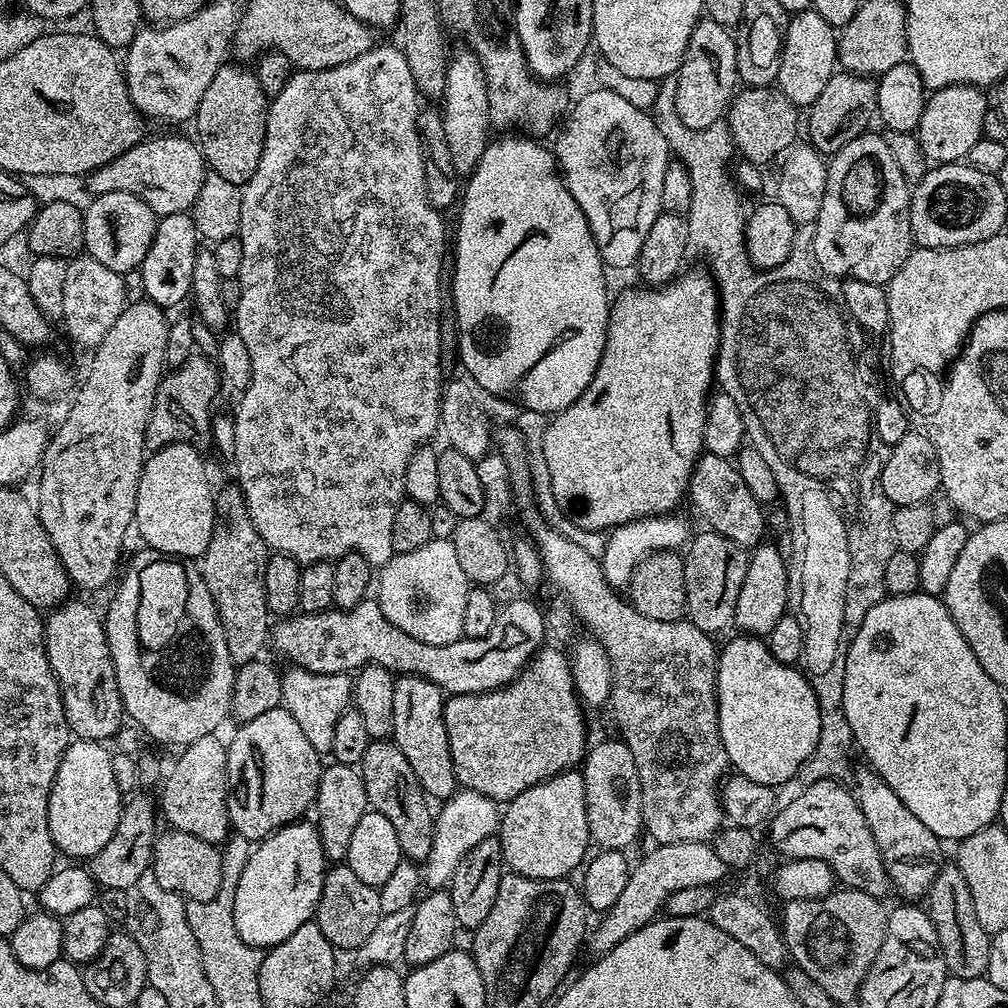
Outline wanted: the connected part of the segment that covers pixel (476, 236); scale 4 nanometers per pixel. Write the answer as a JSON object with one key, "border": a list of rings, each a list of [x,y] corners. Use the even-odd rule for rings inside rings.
{"border":[[[504,134],[501,140],[493,139],[488,145],[488,149],[482,154],[482,158],[477,162],[476,169],[467,177],[468,185],[464,184],[462,188],[462,199],[459,201],[460,221],[456,224],[456,269],[451,269],[450,280],[452,276],[452,292],[450,288],[450,300],[456,303],[456,316],[454,315],[454,327],[456,330],[456,339],[458,341],[458,353],[460,352],[460,360],[464,363],[467,375],[470,377],[473,385],[481,393],[489,392],[492,396],[509,396],[530,412],[543,412],[545,414],[555,414],[561,412],[566,406],[570,406],[582,394],[582,390],[586,390],[586,386],[590,386],[590,378],[594,378],[594,370],[598,370],[598,362],[602,358],[602,350],[606,346],[606,330],[608,329],[608,310],[610,307],[610,295],[608,296],[608,280],[604,277],[606,273],[606,265],[600,256],[598,246],[594,242],[594,234],[590,230],[590,226],[586,222],[586,214],[582,214],[582,210],[578,206],[578,202],[574,202],[574,194],[570,194],[570,190],[564,184],[564,177],[556,163],[556,157],[551,147],[543,148],[539,139],[533,138],[527,134]]]}

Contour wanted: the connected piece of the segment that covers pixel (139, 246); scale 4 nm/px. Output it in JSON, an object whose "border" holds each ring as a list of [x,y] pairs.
{"border":[[[111,192],[92,198],[88,208],[86,204],[83,213],[84,252],[98,258],[98,262],[102,262],[102,266],[110,266],[110,270],[121,274],[135,273],[139,269],[140,263],[146,258],[146,250],[150,250],[150,242],[154,242],[158,217],[155,212],[150,210],[150,206],[146,206],[146,202],[142,202],[142,198],[129,192]]]}

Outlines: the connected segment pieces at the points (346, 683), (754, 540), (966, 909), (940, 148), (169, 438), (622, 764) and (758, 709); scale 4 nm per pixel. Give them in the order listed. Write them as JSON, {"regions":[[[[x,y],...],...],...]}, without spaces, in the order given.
{"regions":[[[[288,666],[285,669],[280,672],[282,707],[294,717],[294,722],[298,722],[302,735],[310,741],[310,746],[314,746],[316,752],[331,753],[334,746],[334,726],[338,718],[349,711],[352,704],[353,677],[346,672],[318,674],[295,666]]],[[[704,452],[696,459],[692,477],[688,483],[687,495],[692,496],[700,516],[705,520],[711,531],[730,538],[745,550],[751,550],[765,539],[764,512],[765,509],[750,494],[746,482],[742,482],[742,474],[738,474],[735,463],[727,456],[719,456]]],[[[955,866],[941,867],[940,873],[928,888],[927,900],[926,911],[934,922],[940,953],[948,967],[948,975],[958,978],[983,977],[990,962],[992,936],[986,930],[982,930],[982,925],[978,923],[974,901],[970,899],[970,886],[966,886],[966,878],[962,878],[962,870],[958,870]]],[[[951,84],[935,89],[925,99],[920,126],[914,135],[933,165],[963,161],[970,154],[974,142],[983,137],[984,119],[990,111],[990,100],[980,92],[983,91],[979,87],[970,84]]],[[[193,354],[190,359],[181,366],[181,368],[169,371],[167,375],[161,379],[158,390],[156,391],[156,401],[152,407],[152,413],[148,419],[146,426],[146,434],[144,435],[145,445],[149,449],[165,448],[167,444],[179,444],[181,442],[200,442],[200,439],[209,435],[214,410],[212,403],[216,400],[216,391],[221,391],[220,373],[217,365],[213,363],[207,356]]],[[[619,738],[593,743],[587,749],[582,761],[582,775],[586,786],[586,818],[588,835],[593,845],[604,850],[628,850],[628,847],[642,836],[644,819],[642,818],[642,782],[638,782],[638,766],[634,766],[634,754]]],[[[736,634],[736,637],[725,648],[723,645],[718,652],[716,701],[722,746],[728,755],[729,765],[739,775],[750,778],[750,782],[762,782],[762,786],[767,788],[776,788],[801,775],[804,764],[818,746],[820,707],[812,683],[799,667],[778,662],[778,658],[770,654],[763,639]]]]}

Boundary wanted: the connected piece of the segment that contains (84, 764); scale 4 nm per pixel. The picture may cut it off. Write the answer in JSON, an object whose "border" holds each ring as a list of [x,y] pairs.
{"border":[[[73,739],[68,749],[62,754],[62,762],[58,766],[58,774],[50,790],[48,803],[48,821],[50,822],[50,838],[54,838],[57,853],[68,856],[84,856],[90,858],[114,838],[114,830],[120,821],[122,794],[118,790],[118,782],[114,782],[114,766],[112,752],[99,740]]]}

